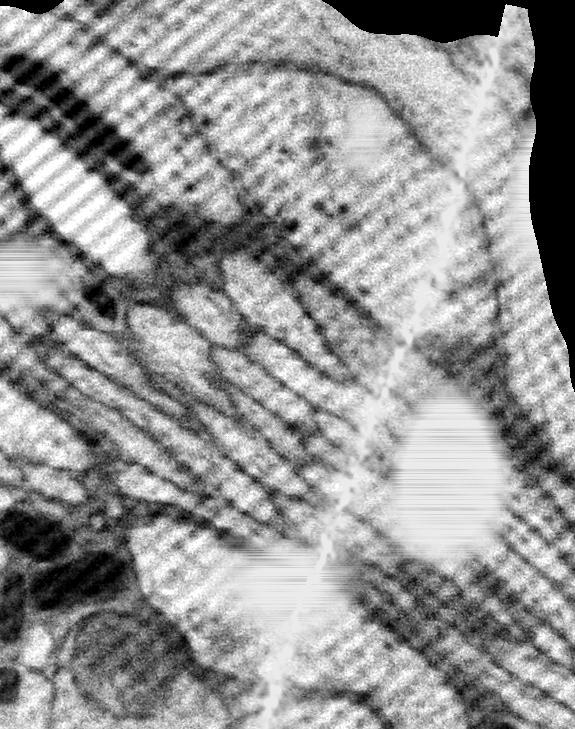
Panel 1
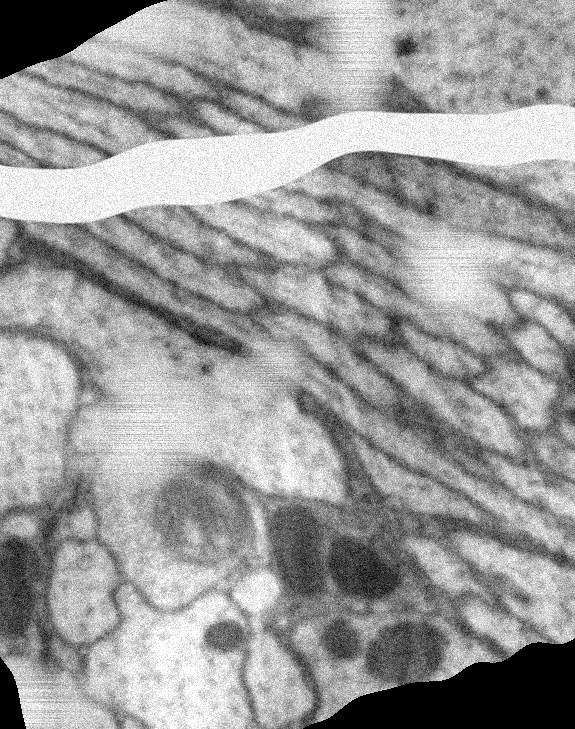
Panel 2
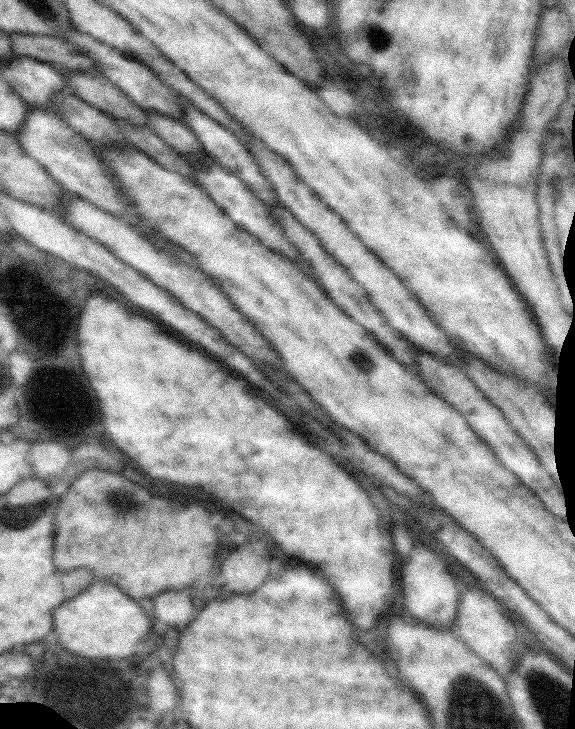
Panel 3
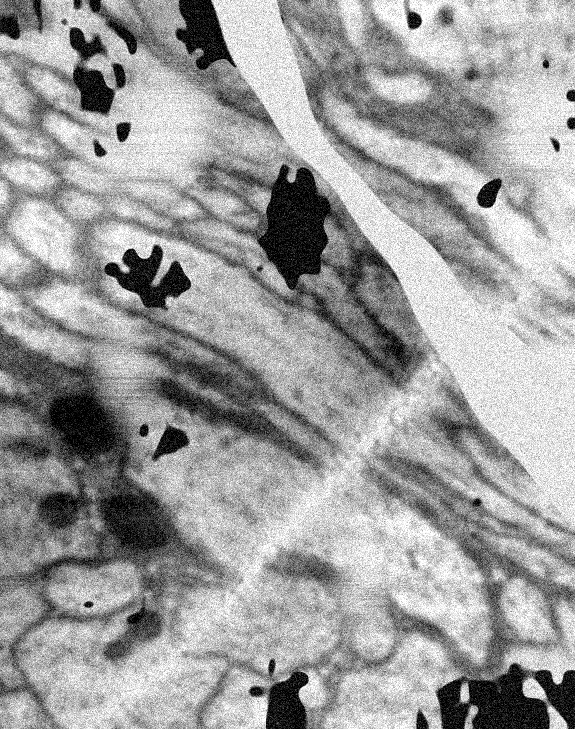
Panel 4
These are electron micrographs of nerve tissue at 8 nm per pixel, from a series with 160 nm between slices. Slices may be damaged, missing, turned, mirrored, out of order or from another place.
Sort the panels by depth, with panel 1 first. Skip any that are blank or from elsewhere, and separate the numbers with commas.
1, 2, 3, 4

